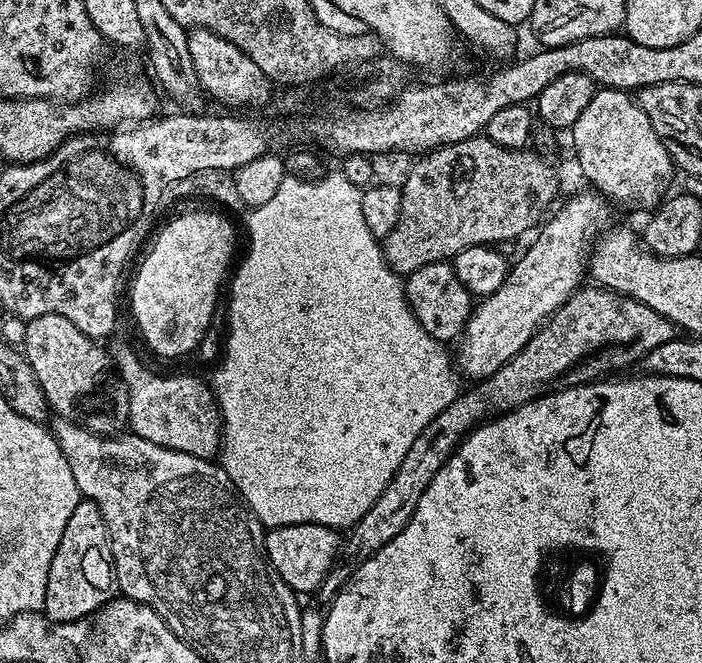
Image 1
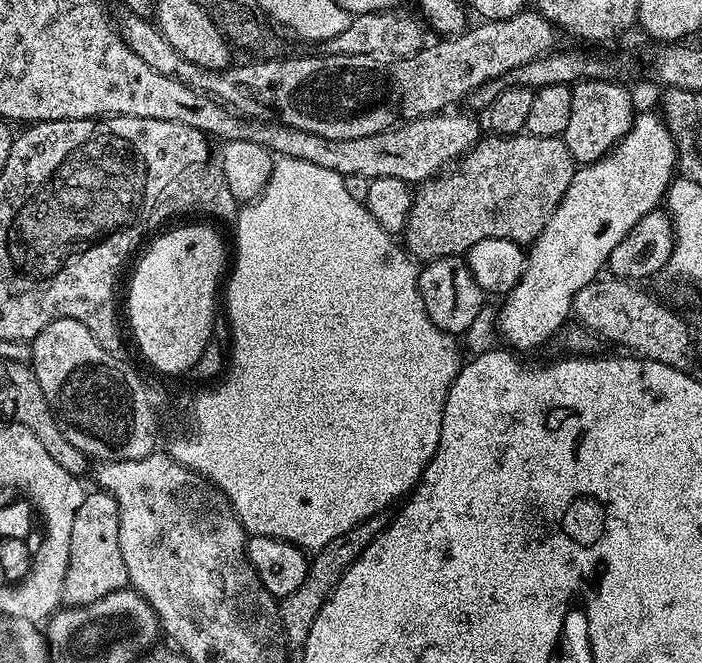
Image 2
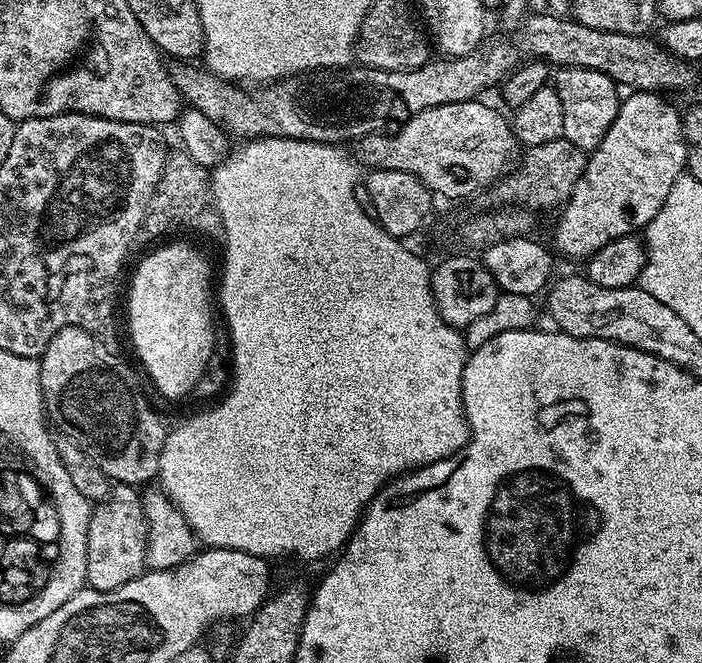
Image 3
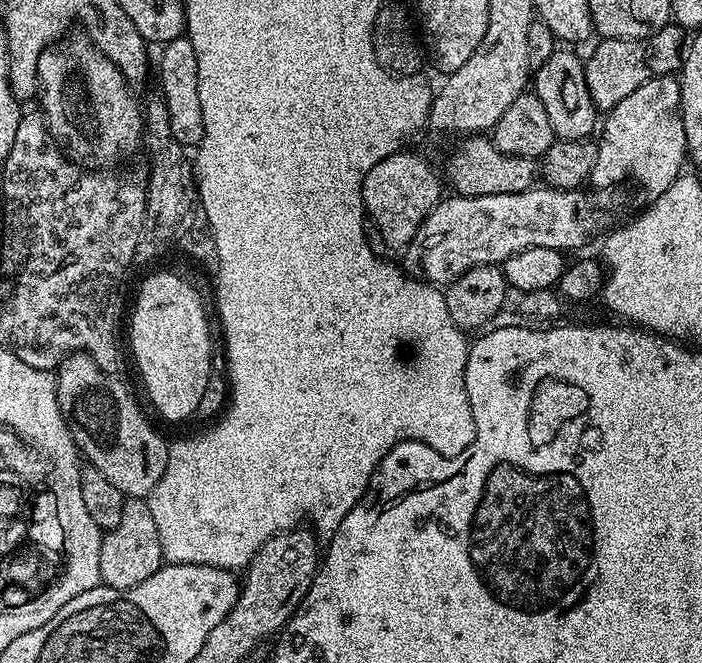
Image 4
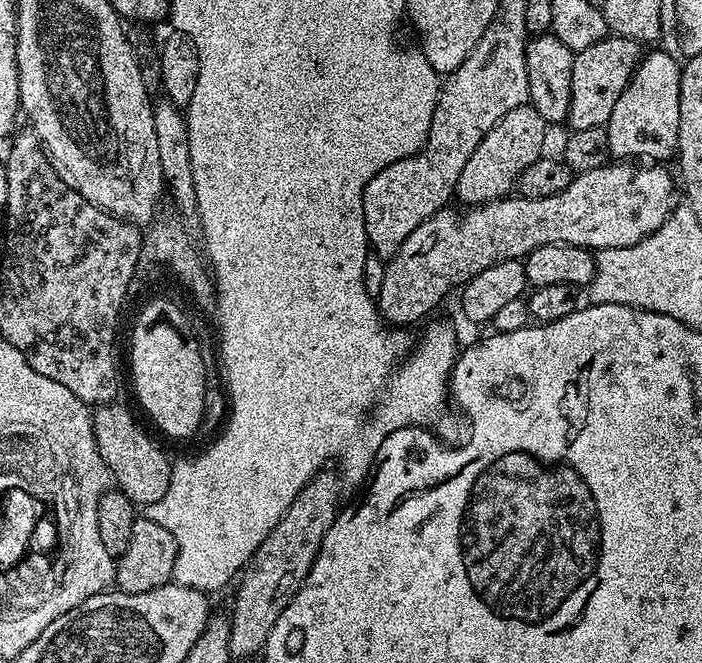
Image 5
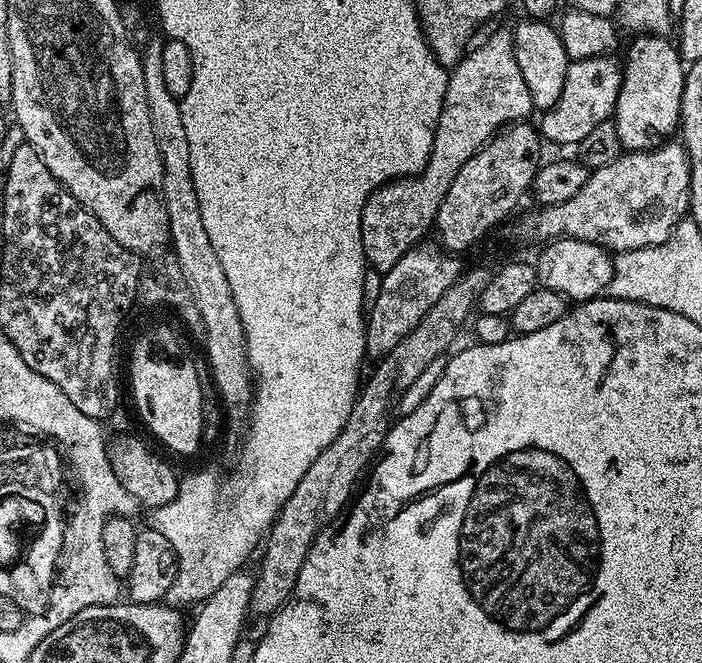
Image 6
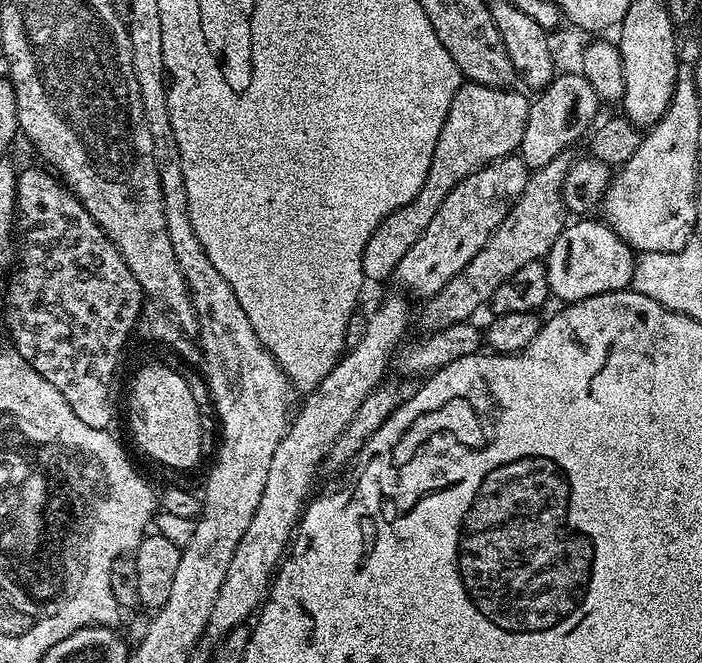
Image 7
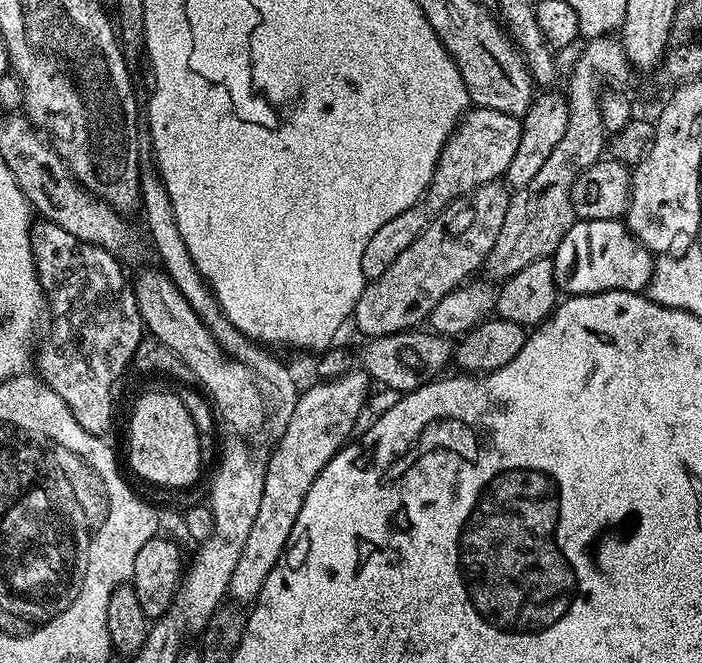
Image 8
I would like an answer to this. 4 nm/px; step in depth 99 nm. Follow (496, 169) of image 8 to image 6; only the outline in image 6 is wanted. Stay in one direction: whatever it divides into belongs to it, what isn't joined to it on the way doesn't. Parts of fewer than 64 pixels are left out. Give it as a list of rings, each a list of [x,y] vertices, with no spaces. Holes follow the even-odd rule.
[[[496,32],[485,44],[480,44],[455,67],[451,69],[446,86],[444,109],[438,118],[438,126],[434,134],[434,146],[426,166],[415,176],[406,176],[399,180],[389,180],[380,188],[375,188],[368,196],[366,206],[362,210],[362,242],[364,243],[364,258],[369,269],[377,268],[377,273],[389,272],[410,249],[425,239],[424,236],[436,223],[436,215],[442,206],[442,198],[446,198],[446,190],[450,190],[454,178],[458,178],[458,170],[470,162],[470,158],[477,156],[500,131],[501,128],[529,119],[528,115],[534,112],[530,90],[526,90],[526,82],[522,79],[522,70],[518,70],[518,62],[514,58],[512,32]]]

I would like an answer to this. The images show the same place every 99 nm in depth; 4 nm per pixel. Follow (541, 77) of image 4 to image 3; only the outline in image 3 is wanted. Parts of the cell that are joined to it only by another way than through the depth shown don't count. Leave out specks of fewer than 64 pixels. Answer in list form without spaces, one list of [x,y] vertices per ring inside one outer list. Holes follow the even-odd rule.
[[[560,68],[557,73],[554,76],[554,87],[562,102],[563,139],[574,142],[574,146],[585,150],[597,148],[620,109],[622,96],[621,93],[616,93],[616,81],[598,70],[585,68]]]

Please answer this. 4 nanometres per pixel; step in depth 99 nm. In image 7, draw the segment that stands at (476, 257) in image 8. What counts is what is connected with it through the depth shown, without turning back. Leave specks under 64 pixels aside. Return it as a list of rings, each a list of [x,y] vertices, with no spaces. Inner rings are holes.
[[[518,154],[503,156],[486,167],[479,168],[474,174],[470,174],[450,194],[446,194],[446,202],[438,206],[438,214],[430,218],[430,226],[422,230],[422,238],[406,250],[402,262],[398,262],[394,273],[397,280],[404,288],[409,288],[419,298],[427,298],[438,294],[482,246],[490,238],[494,230],[498,230],[498,222],[506,218],[510,206],[526,190],[530,169],[524,164],[524,160]]]

